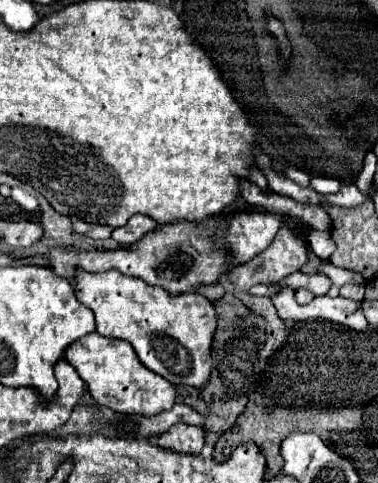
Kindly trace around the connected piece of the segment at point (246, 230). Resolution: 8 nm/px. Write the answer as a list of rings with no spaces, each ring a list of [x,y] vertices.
[[[254,210],[254,212],[244,212],[240,216],[236,214],[232,218],[224,216],[222,220],[208,220],[204,226],[196,226],[192,222],[172,222],[168,226],[162,226],[156,232],[150,232],[150,236],[146,234],[138,244],[130,246],[128,250],[110,250],[110,252],[76,252],[76,250],[62,252],[62,250],[50,250],[46,254],[24,258],[22,264],[46,264],[46,266],[52,266],[56,274],[68,278],[70,282],[74,282],[74,274],[76,274],[78,266],[84,268],[86,272],[106,272],[110,268],[116,268],[116,270],[120,270],[124,274],[134,274],[134,276],[146,280],[148,284],[160,284],[172,294],[194,292],[196,286],[214,284],[218,280],[218,276],[222,272],[226,272],[226,266],[228,266],[226,256],[224,256],[226,250],[230,250],[234,254],[234,260],[238,260],[238,264],[242,264],[242,262],[254,258],[264,248],[268,248],[272,238],[274,238],[274,234],[280,228],[280,220],[282,220],[282,216],[278,216],[278,214],[270,214],[270,212],[264,212],[264,210]]]

